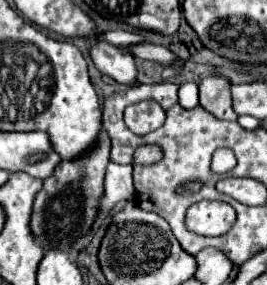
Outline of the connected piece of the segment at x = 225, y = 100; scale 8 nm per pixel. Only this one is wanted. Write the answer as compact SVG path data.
M205 77L199 83L199 105L225 121L237 121L235 111L231 109L231 91L229 81L223 77Z

